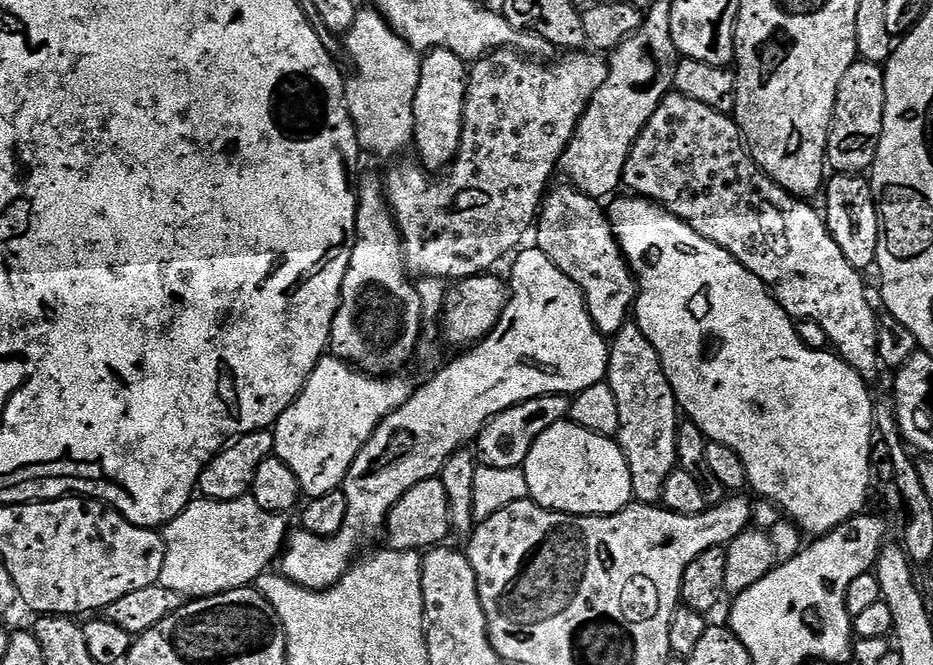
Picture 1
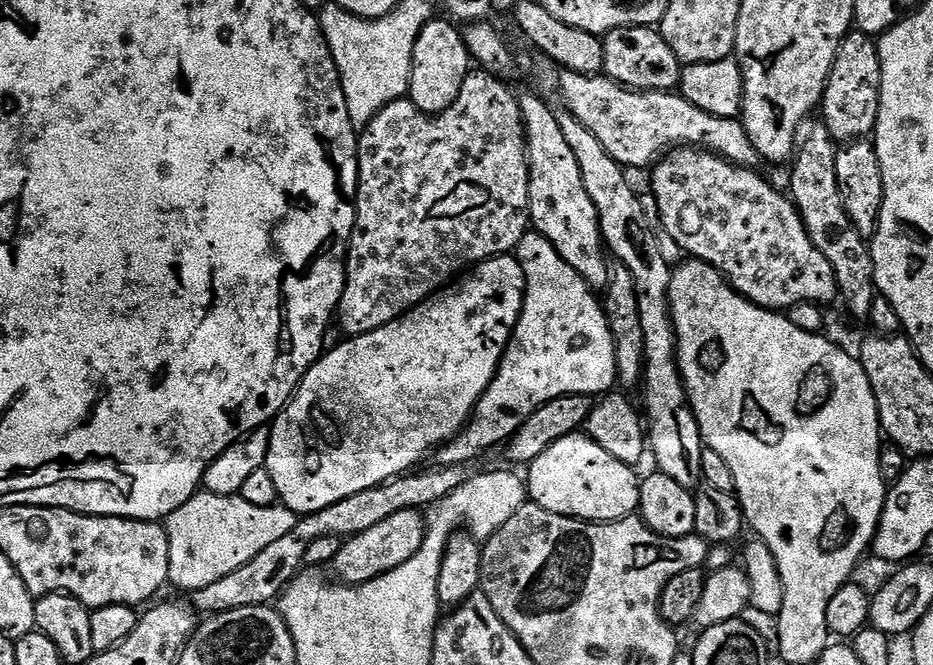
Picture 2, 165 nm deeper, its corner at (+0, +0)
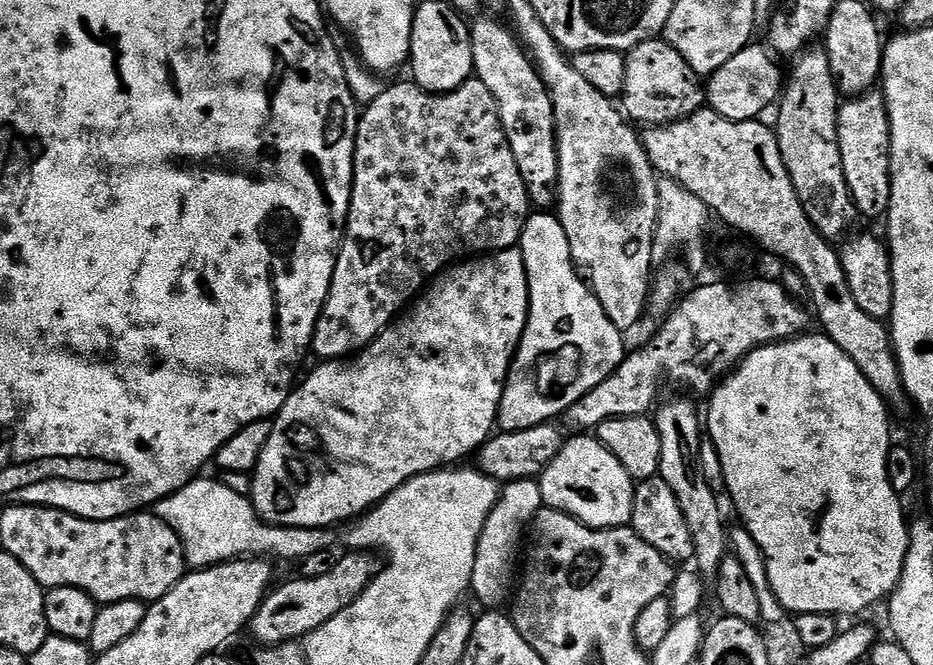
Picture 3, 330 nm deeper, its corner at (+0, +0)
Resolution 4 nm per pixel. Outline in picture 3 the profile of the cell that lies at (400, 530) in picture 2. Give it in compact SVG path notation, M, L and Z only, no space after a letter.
M352 550L347 554L349 556L344 556L341 560L339 557L332 568L322 574L322 578L295 578L289 584L282 585L277 592L269 591L250 625L250 633L257 640L255 643L267 646L307 638L314 630L318 630L318 626L330 622L334 614L346 610L346 606L354 603L368 588L374 575L374 567L372 568L372 560L368 557L371 555L363 551Z

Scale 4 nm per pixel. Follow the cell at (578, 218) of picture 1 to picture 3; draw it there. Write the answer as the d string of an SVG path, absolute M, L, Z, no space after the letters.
M481 15L476 18L481 20L473 19L470 24L474 76L484 83L486 90L490 90L490 94L494 94L498 102L498 114L502 118L502 126L510 142L510 150L514 150L518 174L522 174L522 182L526 182L528 187L529 201L537 209L548 210L554 204L558 179L558 150L552 94L549 85L540 77L535 64L522 47L517 33L507 23L504 25L502 21L495 20L492 16L495 15Z

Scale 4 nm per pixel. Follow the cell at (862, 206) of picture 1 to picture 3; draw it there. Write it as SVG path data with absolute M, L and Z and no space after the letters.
M883 91L865 92L862 96L854 96L841 103L838 114L838 146L842 150L842 170L846 174L846 186L850 190L857 213L861 217L883 217L890 206L892 193L892 135Z

